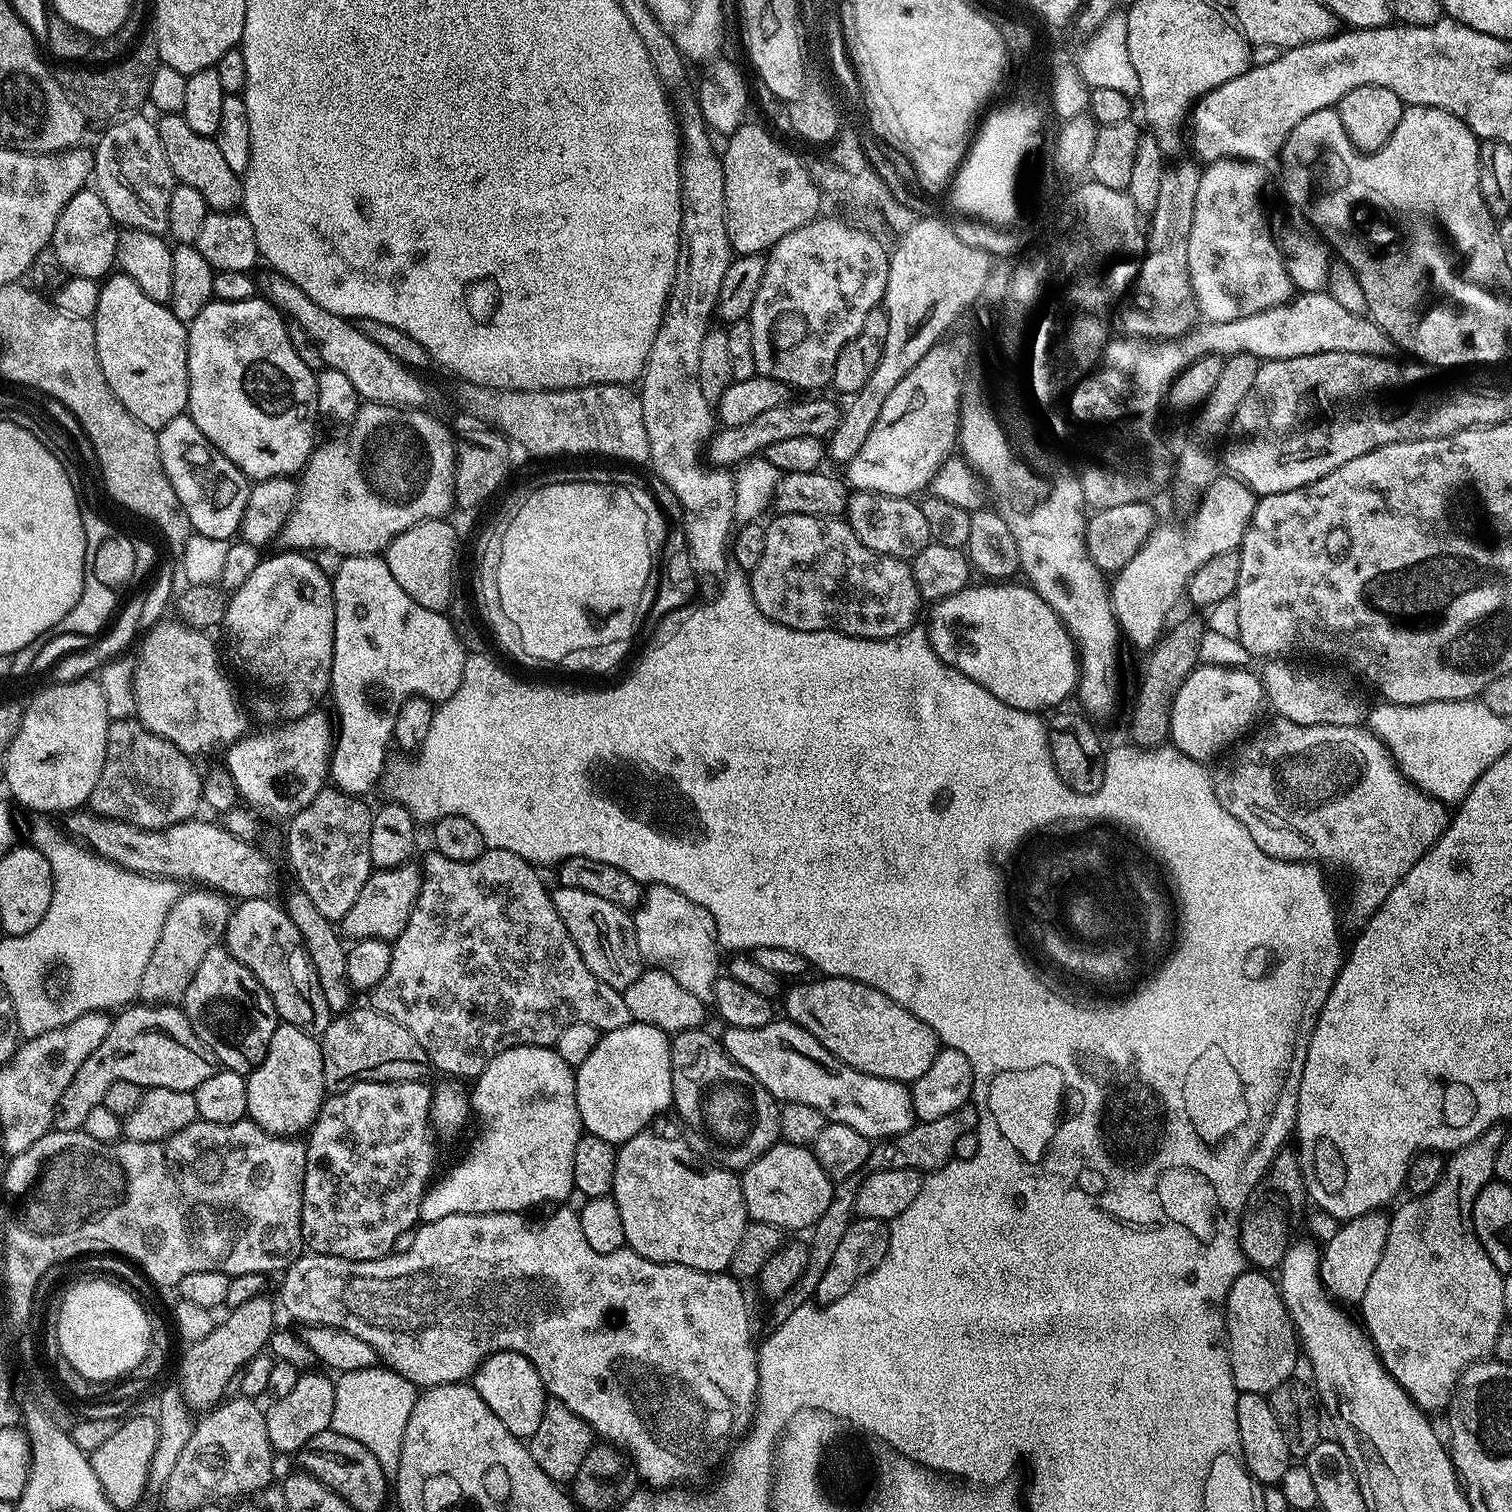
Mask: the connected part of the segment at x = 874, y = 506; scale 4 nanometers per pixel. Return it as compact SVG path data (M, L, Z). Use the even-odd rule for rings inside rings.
M853 491L846 509L848 525L858 534L862 546L883 556L911 561L926 546L932 543L930 526L923 516L919 503L907 496L887 496L881 492Z

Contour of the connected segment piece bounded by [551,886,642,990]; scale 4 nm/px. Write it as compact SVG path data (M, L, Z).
M556 886L551 889L551 894L554 910L558 910L558 918L562 918L574 946L578 946L582 962L586 962L588 969L606 982L606 986L621 990L628 988L642 971L638 938L631 915L625 909L614 906L614 902L605 902L595 894L586 894L586 890Z

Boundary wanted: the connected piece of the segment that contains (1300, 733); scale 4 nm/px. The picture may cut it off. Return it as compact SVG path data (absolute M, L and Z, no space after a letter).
M1276 718L1273 724L1268 724L1265 728L1258 728L1243 742L1237 743L1219 761L1221 764L1217 766L1216 772L1214 768L1212 785L1218 794L1218 802L1222 802L1222 806L1226 806L1226 810L1230 810L1230 814L1234 814L1234 818L1238 818L1238 822L1242 822L1242 826L1246 826L1246 830L1250 830L1250 834L1258 842L1261 850L1274 858L1301 862L1337 860L1340 864L1352 864L1353 870L1360 875L1360 881L1356 884L1356 904L1360 908L1365 908L1365 913L1371 914L1375 912L1382 901L1390 894L1390 890L1394 890L1394 886L1398 886L1398 882L1402 878L1406 878L1406 874L1410 874L1413 866L1432 849L1433 842L1448 829L1450 812L1444 801L1435 800L1430 795L1419 790L1413 790L1408 781L1394 767L1393 761L1390 759L1383 743L1365 731L1363 727L1351 728L1350 726L1334 726L1333 724L1306 726L1298 722Z

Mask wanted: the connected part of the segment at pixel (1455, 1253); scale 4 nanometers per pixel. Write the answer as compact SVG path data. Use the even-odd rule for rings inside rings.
M1503 1127L1491 1128L1483 1132L1474 1142L1467 1144L1465 1148L1459 1148L1458 1151L1451 1153L1444 1165L1442 1182L1438 1182L1438 1186L1434 1186L1434 1190L1430 1194L1408 1198L1408 1201L1396 1213L1391 1213L1388 1233L1386 1234L1386 1246L1382 1250L1382 1259L1378 1261L1378 1270L1374 1270L1374 1274L1370 1277L1370 1282L1366 1286L1366 1294L1360 1299L1358 1305L1358 1311L1364 1315L1362 1324L1366 1329L1366 1335L1372 1341L1372 1346L1376 1349L1376 1355L1379 1356L1381 1363L1384 1364L1384 1369L1404 1388L1404 1393L1413 1403L1428 1414L1433 1414L1432 1412L1438 1411L1439 1408L1440 1411L1447 1409L1452 1391L1456 1389L1461 1374L1472 1364L1492 1356L1494 1342L1498 1342L1498 1334L1503 1330L1506 1323L1504 1310L1505 1273L1500 1272L1498 1266L1494 1266L1494 1262L1490 1262L1490 1254L1486 1254L1486 1250L1482 1250L1482 1246L1472 1230L1474 1198L1478 1198L1482 1186L1486 1186L1494 1179L1494 1158L1498 1154L1498 1146L1502 1146L1504 1133Z

